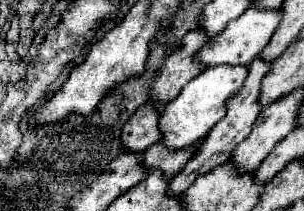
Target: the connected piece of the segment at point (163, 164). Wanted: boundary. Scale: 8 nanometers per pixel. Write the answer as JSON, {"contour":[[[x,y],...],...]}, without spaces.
{"contour":[[[161,142],[153,144],[149,150],[145,150],[145,154],[141,154],[141,164],[145,168],[155,168],[161,170],[165,178],[173,178],[181,166],[187,162],[189,152],[193,152],[197,146],[197,142],[191,146],[191,150],[165,150],[165,146],[161,146]]]}

